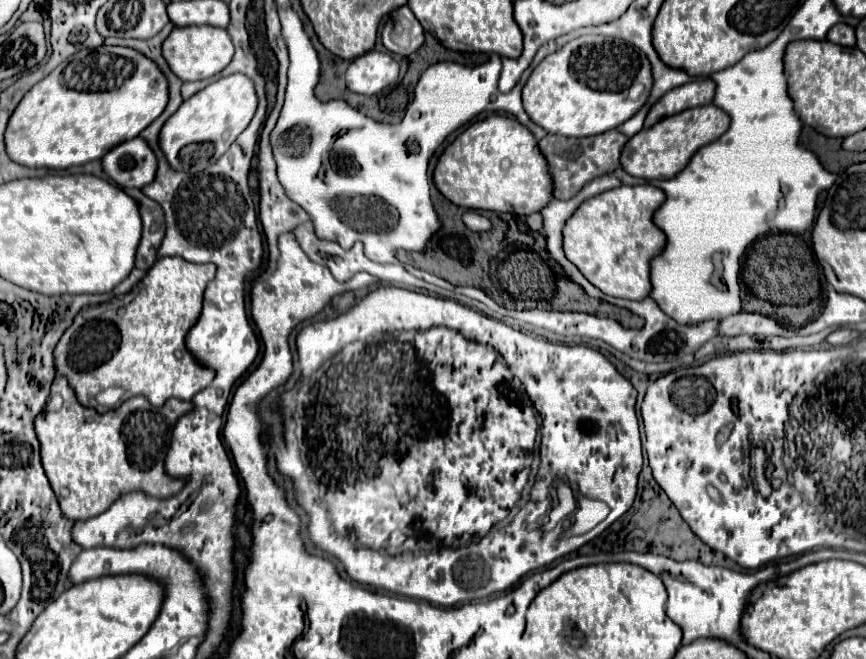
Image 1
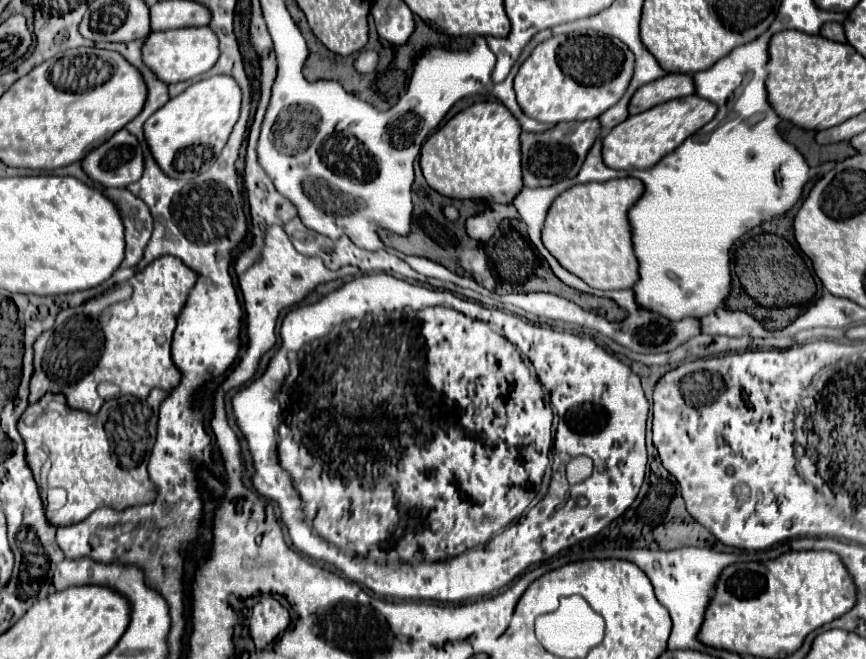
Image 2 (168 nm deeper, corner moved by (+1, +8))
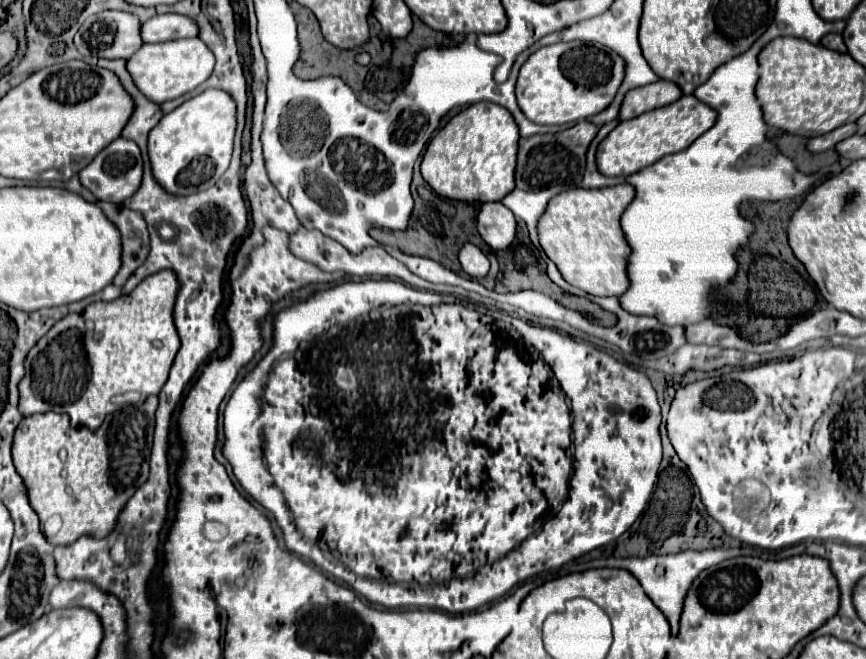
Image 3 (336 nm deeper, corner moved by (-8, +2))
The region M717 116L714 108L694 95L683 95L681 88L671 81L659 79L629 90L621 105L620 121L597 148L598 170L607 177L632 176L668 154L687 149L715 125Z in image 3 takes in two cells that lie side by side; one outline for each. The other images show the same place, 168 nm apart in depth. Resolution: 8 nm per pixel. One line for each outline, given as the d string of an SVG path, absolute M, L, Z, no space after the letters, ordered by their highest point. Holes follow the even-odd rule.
M663 79L629 90L621 105L620 121L632 120L645 112L672 104L682 95L683 91L677 84Z
M682 95L679 100L645 112L632 120L618 121L617 126L597 148L597 167L607 177L632 176L655 164L668 154L681 152L691 146L701 134L715 125L717 111L699 101L694 95Z

